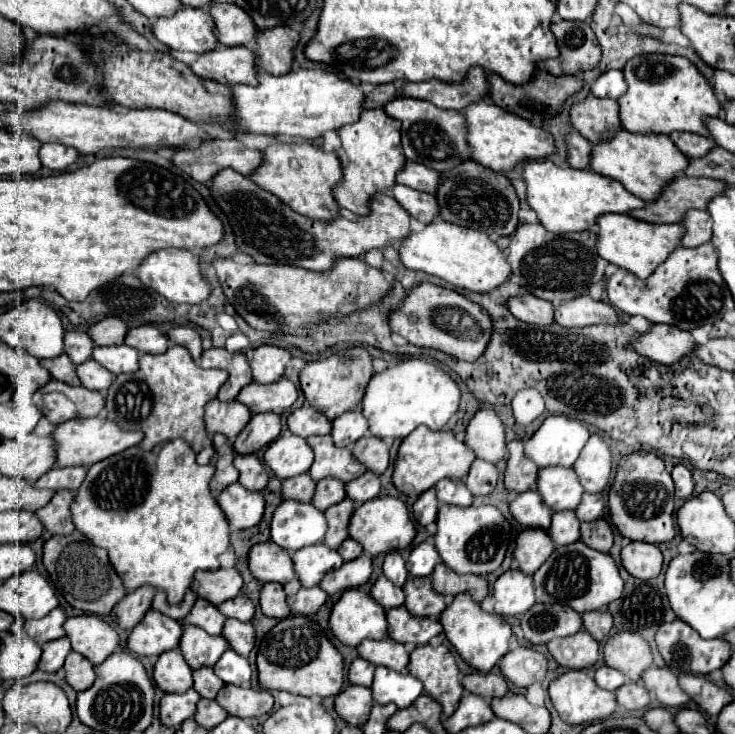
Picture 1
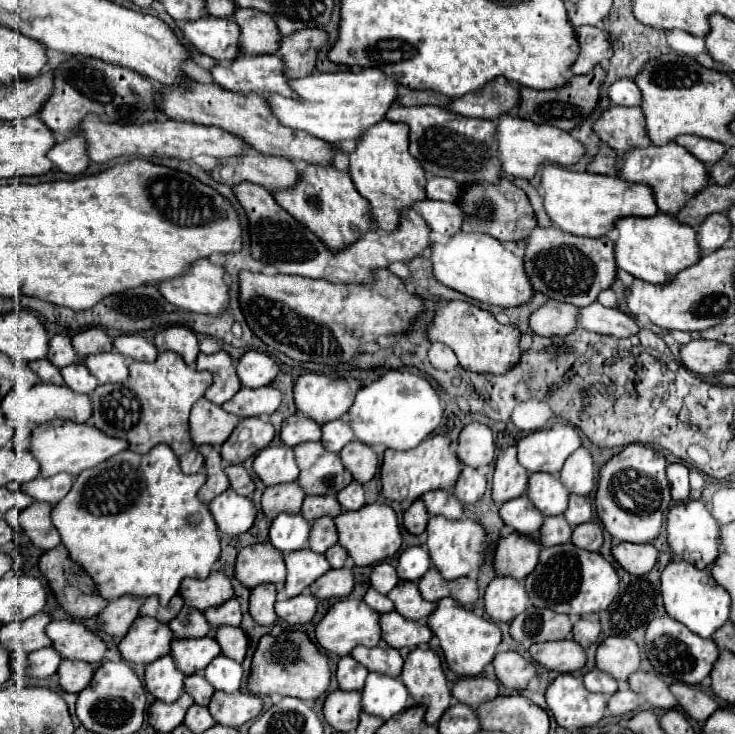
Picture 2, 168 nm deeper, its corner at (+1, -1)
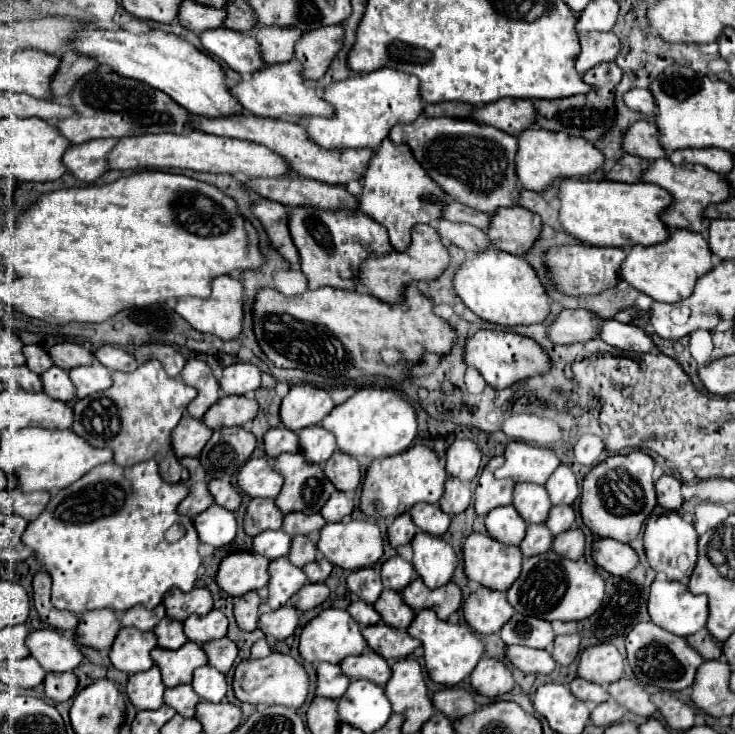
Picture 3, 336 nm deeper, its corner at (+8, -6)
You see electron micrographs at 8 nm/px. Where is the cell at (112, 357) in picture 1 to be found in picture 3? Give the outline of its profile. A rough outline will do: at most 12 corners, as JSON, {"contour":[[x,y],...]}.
{"contour":[[99,362],[69,370],[75,398],[111,386]]}

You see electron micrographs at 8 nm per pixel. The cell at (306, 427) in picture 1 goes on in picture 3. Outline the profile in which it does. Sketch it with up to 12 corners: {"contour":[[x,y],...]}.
{"contour":[[283,426],[263,436],[265,454],[299,452],[297,434]]}

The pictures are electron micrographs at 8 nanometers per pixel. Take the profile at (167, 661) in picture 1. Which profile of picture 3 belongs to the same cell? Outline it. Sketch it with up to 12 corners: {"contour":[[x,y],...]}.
{"contour":[[157,666],[131,674],[125,690],[137,710],[163,704]]}

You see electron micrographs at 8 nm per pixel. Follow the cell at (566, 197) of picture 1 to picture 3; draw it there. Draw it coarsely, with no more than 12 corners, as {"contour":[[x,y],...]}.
{"contour":[[567,178],[559,220],[593,246],[669,240],[657,184]]}

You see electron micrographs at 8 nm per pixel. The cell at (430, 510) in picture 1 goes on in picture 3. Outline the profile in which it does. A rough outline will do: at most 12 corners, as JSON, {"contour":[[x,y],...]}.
{"contour":[[409,514],[397,516],[387,528],[393,548],[409,544],[417,528]]}

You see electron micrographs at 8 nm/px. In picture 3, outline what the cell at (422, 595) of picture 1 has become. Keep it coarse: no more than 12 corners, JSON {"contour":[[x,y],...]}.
{"contour":[[383,590],[373,608],[385,624],[405,630],[415,610],[393,590]]}

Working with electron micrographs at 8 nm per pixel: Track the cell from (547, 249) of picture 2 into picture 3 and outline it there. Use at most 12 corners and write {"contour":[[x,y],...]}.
{"contour":[[559,246],[545,254],[569,296],[615,288],[621,248]]}

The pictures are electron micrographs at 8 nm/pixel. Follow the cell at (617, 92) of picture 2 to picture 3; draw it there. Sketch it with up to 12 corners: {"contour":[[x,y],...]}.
{"contour":[[631,90],[625,104],[641,114],[653,114],[653,94],[649,90]]}

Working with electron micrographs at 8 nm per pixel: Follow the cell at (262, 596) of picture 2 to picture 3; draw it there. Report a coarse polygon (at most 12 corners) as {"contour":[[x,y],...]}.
{"contour":[[257,592],[235,598],[233,614],[241,630],[259,624]]}

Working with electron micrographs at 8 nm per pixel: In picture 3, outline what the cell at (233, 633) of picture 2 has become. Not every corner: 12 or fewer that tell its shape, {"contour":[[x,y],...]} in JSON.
{"contour":[[227,636],[203,644],[209,664],[227,674],[237,646]]}

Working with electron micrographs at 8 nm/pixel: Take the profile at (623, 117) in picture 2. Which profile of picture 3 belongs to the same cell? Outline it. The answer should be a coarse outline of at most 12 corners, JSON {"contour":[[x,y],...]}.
{"contour":[[645,120],[629,126],[627,154],[657,160],[667,156],[657,144],[657,126]]}

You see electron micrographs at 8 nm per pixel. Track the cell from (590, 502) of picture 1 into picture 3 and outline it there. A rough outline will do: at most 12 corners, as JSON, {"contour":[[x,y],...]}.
{"contour":[[553,506],[545,526],[557,536],[575,524],[571,506]]}

